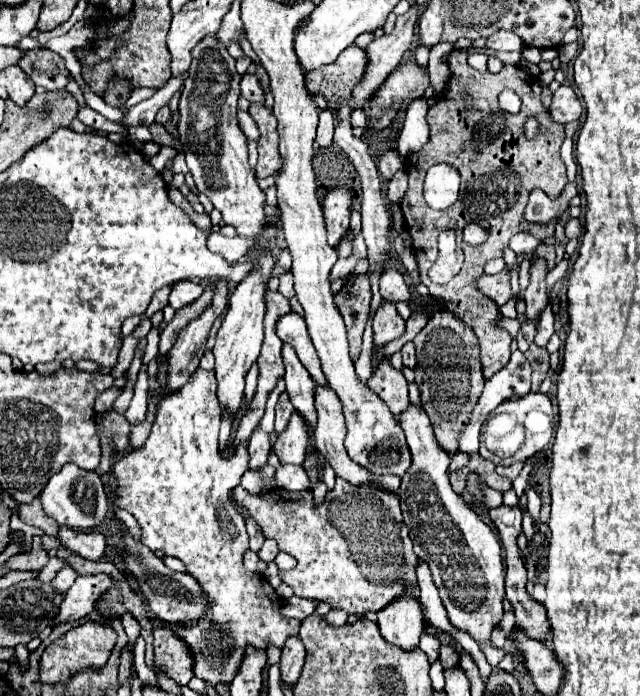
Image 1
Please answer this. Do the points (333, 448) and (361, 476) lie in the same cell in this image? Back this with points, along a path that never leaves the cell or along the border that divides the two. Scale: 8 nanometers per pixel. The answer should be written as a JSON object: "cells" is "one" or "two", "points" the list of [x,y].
{"cells":"one","points":[[343,466]]}

